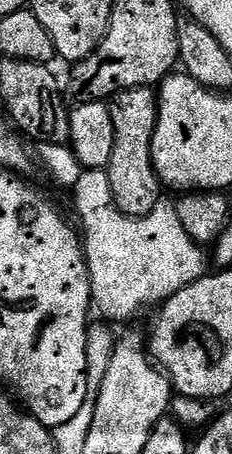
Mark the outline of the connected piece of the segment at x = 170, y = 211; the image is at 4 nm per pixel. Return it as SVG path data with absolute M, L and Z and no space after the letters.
M39 143L40 162L48 169L48 174L60 186L72 186L72 202L76 205L76 214L80 217L79 229L82 231L84 258L88 262L88 275L92 285L92 301L95 309L100 309L99 317L109 323L124 322L132 318L143 306L159 307L167 302L174 292L186 288L186 284L194 284L194 280L209 273L210 262L204 259L201 243L191 238L182 228L182 220L178 220L178 212L171 201L162 200L150 212L141 218L126 216L112 202L110 180L107 169L85 170L74 156L71 145Z

